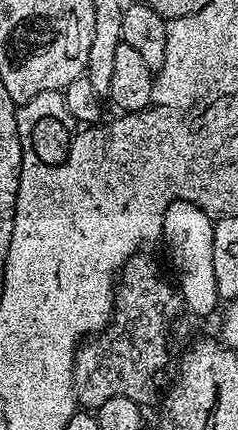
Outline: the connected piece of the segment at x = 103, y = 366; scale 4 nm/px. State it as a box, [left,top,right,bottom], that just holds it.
[71,257,184,409]

